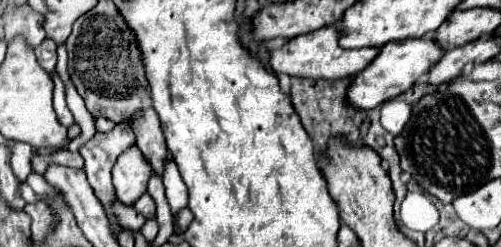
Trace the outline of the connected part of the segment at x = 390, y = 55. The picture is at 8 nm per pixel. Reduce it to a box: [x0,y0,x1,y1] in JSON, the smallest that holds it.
[346,39,444,111]

